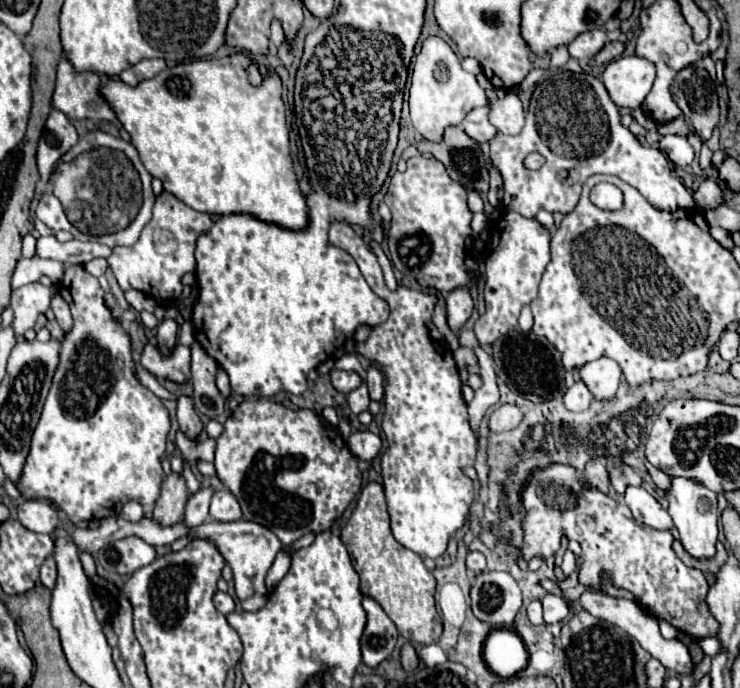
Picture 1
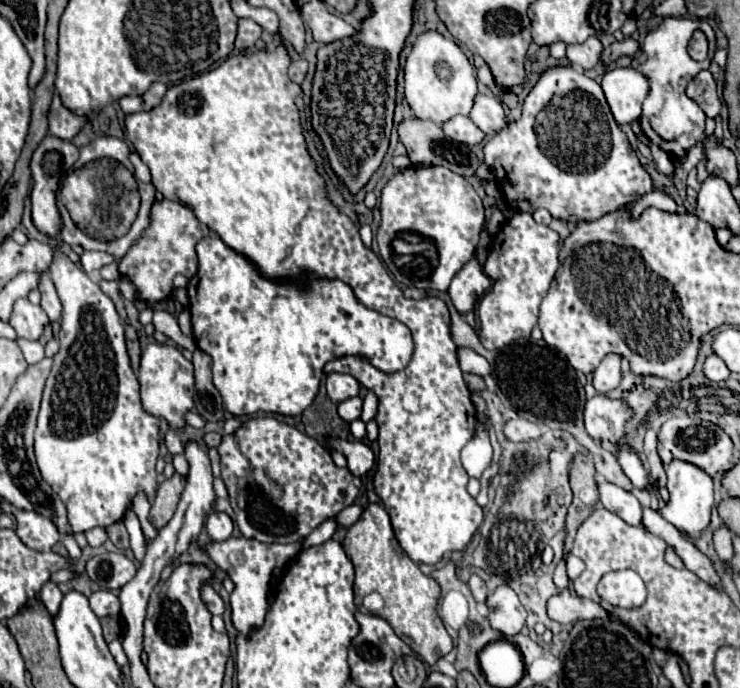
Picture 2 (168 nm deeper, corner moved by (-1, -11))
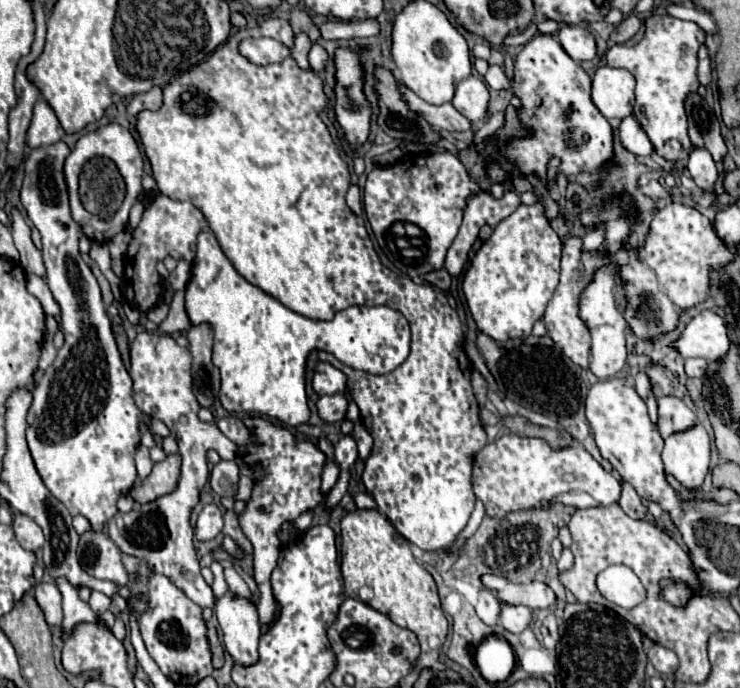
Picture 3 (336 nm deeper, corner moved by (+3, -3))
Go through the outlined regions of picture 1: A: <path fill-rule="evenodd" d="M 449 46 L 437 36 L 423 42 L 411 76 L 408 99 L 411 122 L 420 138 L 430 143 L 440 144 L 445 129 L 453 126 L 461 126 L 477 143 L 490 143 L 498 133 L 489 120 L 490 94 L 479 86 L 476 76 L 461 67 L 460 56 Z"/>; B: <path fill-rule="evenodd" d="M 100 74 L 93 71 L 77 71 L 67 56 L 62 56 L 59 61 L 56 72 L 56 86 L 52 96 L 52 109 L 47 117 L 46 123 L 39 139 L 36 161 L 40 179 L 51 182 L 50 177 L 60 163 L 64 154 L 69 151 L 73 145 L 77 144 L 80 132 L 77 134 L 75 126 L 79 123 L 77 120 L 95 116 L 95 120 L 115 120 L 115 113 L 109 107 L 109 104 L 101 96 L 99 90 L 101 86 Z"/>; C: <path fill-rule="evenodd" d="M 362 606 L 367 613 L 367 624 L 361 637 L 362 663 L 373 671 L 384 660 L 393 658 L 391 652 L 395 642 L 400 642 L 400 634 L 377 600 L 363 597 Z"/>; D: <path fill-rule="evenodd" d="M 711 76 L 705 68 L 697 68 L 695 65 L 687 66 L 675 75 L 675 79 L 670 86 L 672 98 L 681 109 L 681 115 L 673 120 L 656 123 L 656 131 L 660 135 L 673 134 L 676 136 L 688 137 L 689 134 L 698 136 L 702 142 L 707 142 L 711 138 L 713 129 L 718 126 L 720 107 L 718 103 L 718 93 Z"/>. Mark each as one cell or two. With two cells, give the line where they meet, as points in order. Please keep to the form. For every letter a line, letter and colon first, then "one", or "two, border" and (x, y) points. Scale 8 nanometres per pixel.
A: two, border (488, 104), (476, 106), (462, 120), (461, 125)
B: two, border (52, 107), (60, 109), (75, 122)
C: one
D: one

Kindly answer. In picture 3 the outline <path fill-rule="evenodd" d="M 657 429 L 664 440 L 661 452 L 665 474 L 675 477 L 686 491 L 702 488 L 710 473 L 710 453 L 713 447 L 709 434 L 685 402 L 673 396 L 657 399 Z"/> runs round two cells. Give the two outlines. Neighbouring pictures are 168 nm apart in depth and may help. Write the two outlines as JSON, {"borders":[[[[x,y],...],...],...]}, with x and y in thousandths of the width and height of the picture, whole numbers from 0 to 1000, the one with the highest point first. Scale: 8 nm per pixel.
{"borders":[[[[896,576],[888,580],[886,619],[896,640],[911,632],[911,628],[924,628],[945,615],[935,593],[930,593],[919,580],[909,576]]],[[[945,615],[897,640],[893,657],[897,686],[909,690],[927,714],[949,709],[959,688],[964,645],[957,632]]]]}

